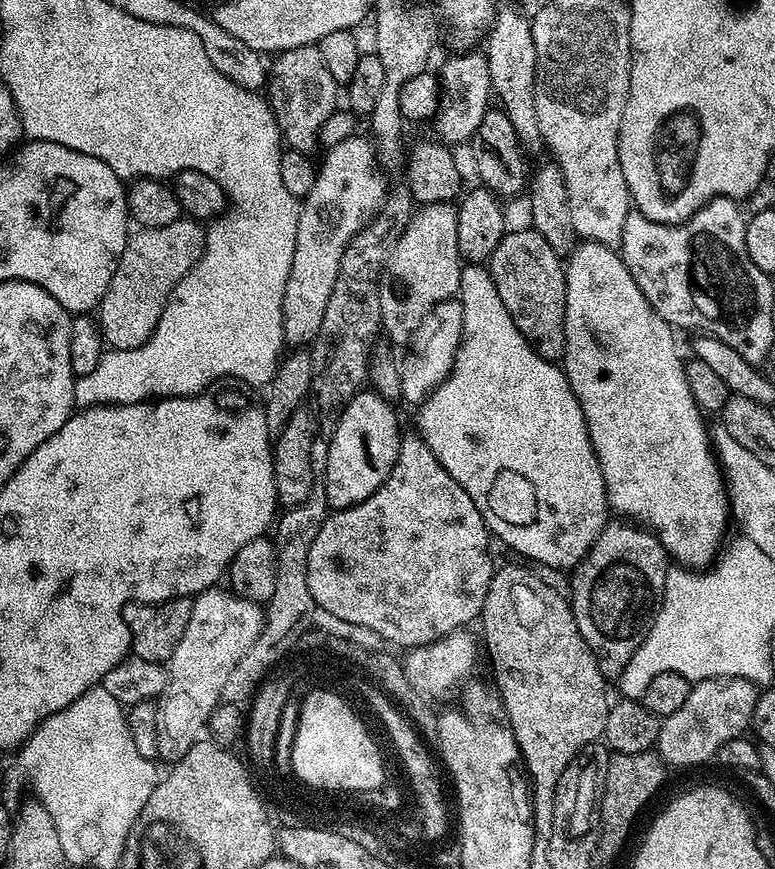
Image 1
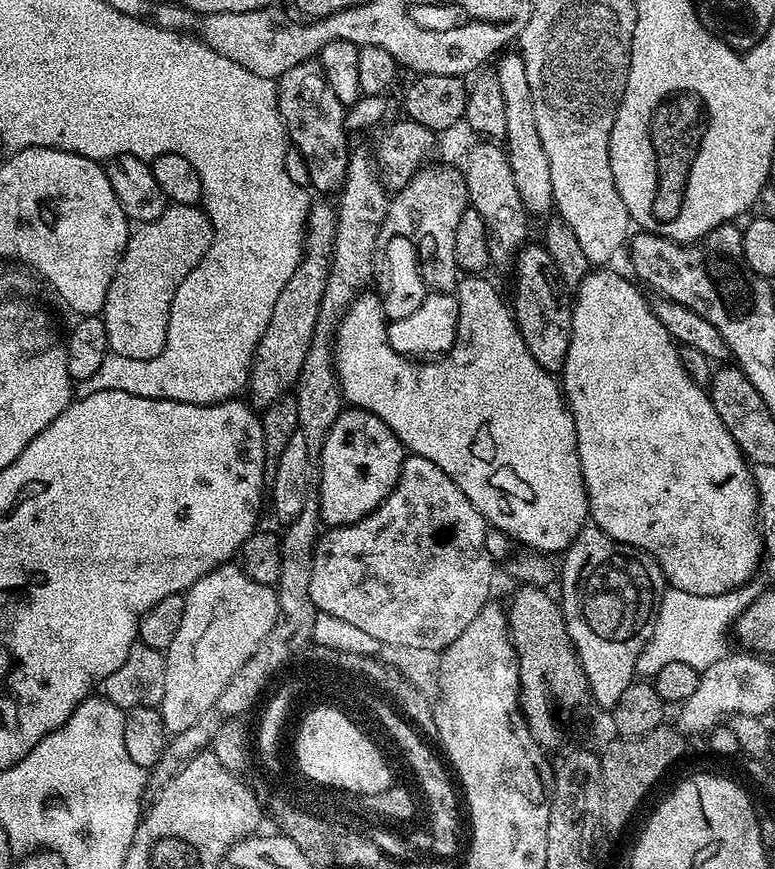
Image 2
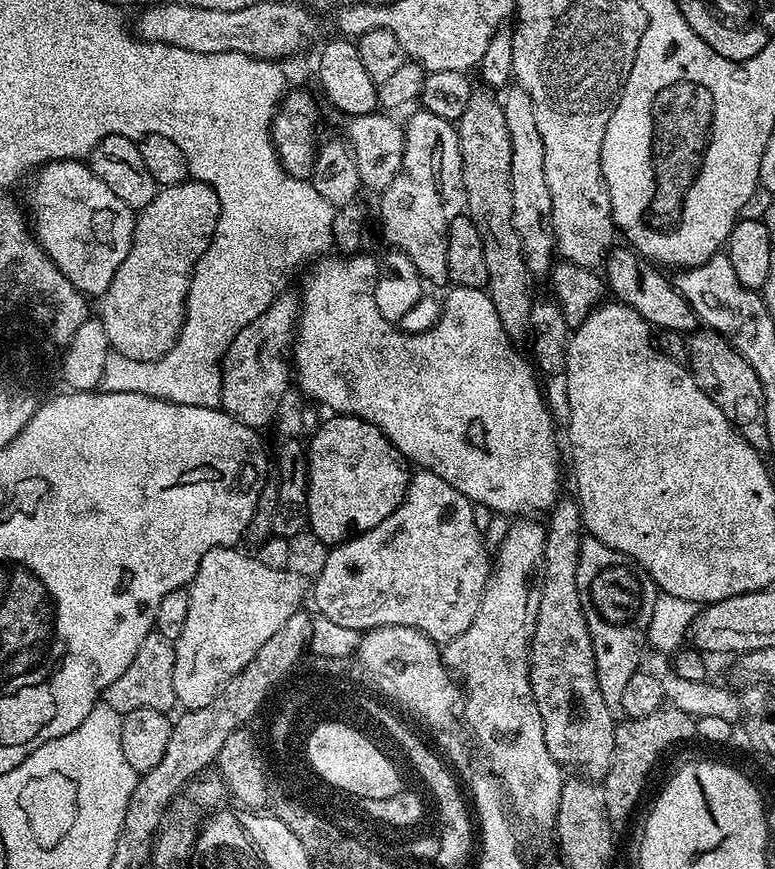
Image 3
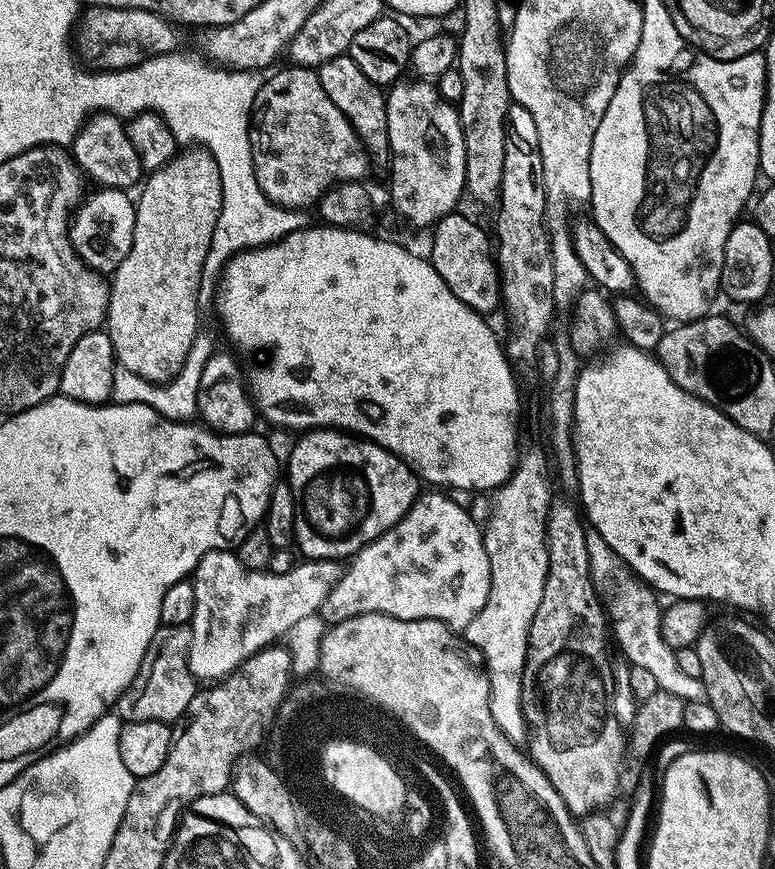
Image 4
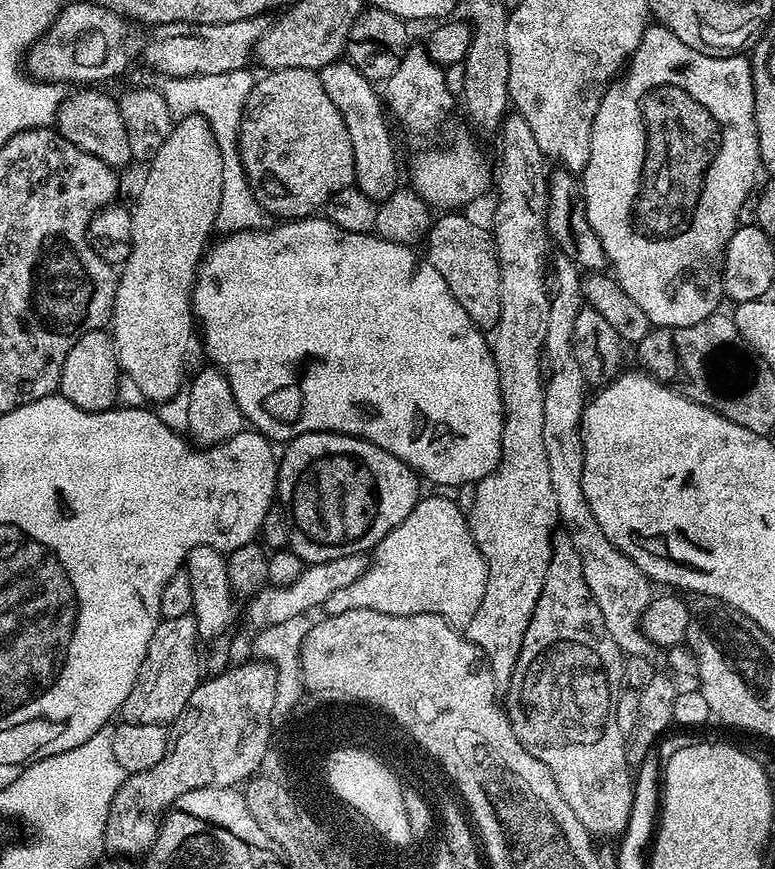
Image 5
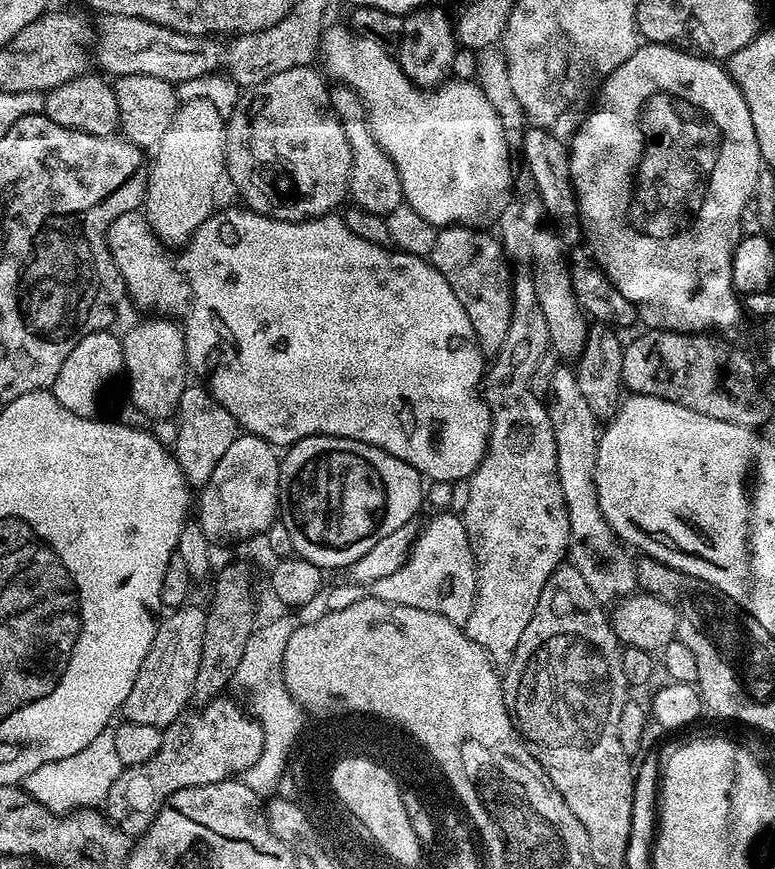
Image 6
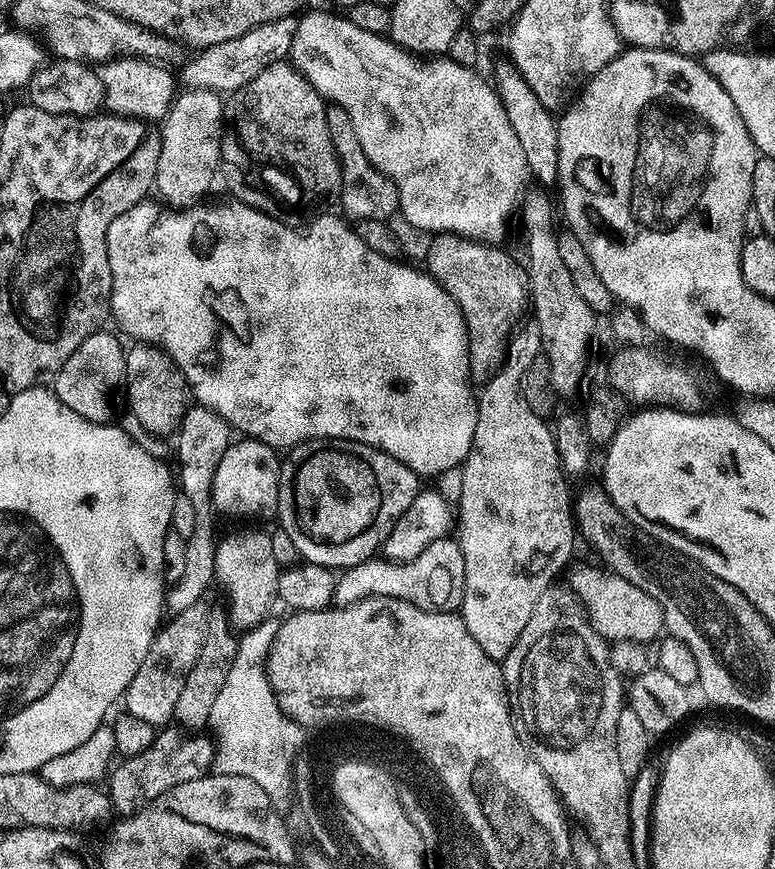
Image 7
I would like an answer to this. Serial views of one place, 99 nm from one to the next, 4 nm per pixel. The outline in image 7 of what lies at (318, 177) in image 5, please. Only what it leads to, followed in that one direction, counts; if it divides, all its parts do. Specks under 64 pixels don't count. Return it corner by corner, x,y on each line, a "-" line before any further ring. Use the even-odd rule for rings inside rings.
290,62
266,66
262,70
262,74
258,74
258,78
250,78
250,82
246,82
246,86
242,86
238,91
231,93
226,100
225,126
220,142
220,155
224,163
222,176
228,179
228,188
232,191
229,193
235,199
241,200
242,203
249,204
251,208
257,208
259,212
265,212
270,218
288,224
292,228
311,225
312,221
317,220
320,216
331,213
340,202
342,174
340,173
340,158
336,155
336,147
332,145
330,138
330,126
326,126
327,109
328,104
324,97
318,94
318,90
314,90
314,86
310,86
308,79

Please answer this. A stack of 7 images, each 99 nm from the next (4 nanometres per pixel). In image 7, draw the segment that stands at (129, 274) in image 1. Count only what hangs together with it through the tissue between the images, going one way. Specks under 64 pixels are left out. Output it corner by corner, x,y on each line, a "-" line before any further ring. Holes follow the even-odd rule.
189,88
181,91
172,101
172,108
162,121
162,127
158,135
162,138
162,150
158,154
158,174
154,185
155,191
160,191
161,196
170,206
190,206
208,192
212,179
218,176
218,169
222,164
220,155
220,142
224,131
224,110
226,104
221,93
210,90
198,90
-
132,346
126,355
126,396
132,416
148,432
156,436
168,436
177,431
190,407
190,389
186,378
177,372
175,364
161,348

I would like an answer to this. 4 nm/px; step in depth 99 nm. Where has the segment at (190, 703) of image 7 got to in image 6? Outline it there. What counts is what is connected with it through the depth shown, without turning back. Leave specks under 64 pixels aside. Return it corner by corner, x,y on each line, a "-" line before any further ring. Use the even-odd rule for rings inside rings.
244,562
226,565
215,573
216,582
212,590
212,600
206,606
206,627
202,636
201,661
192,691
193,701
205,705
216,699
235,679
238,664
242,660
246,642
255,629
254,600
252,598
252,572

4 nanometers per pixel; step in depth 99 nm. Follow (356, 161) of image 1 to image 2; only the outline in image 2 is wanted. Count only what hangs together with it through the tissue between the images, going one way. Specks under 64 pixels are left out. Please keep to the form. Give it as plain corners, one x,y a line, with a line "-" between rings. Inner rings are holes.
313,203
308,213
304,259
300,261
298,270
290,274
290,282
282,286
282,294
278,294
278,302
274,302
274,314
270,314
270,322
258,342
256,353
252,355
246,392
252,395
251,403
257,409
266,409
295,389
307,351
310,350
319,306
326,291
332,249
335,246
336,218
337,209
332,204

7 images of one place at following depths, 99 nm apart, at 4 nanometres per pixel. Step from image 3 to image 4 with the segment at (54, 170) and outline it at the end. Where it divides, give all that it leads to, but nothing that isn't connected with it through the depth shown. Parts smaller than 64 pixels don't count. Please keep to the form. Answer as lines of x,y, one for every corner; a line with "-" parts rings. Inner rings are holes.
104,188
96,190
92,197
85,199
75,209
74,219
70,224
72,244
76,253
83,258
84,263
96,269
101,274
108,274
117,264
126,258
134,238
134,222
136,221
136,205
133,197
127,191
119,188

